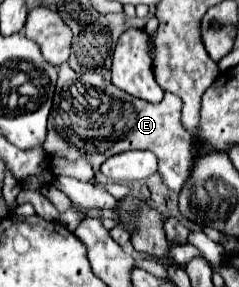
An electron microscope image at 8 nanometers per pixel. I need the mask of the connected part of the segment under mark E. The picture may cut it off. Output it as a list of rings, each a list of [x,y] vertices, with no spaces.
[[[67,63],[59,67],[57,89],[53,95],[53,107],[51,107],[49,125],[47,125],[47,141],[43,145],[49,155],[63,157],[69,161],[77,161],[79,157],[93,157],[93,171],[99,173],[99,165],[103,165],[103,161],[107,161],[117,153],[123,153],[129,149],[149,149],[157,155],[158,172],[162,175],[165,185],[179,193],[191,167],[191,141],[193,137],[181,125],[181,109],[179,109],[177,95],[165,91],[163,101],[157,105],[151,105],[143,99],[127,95],[125,91],[117,89],[113,83],[107,83],[97,71],[77,73]]]

